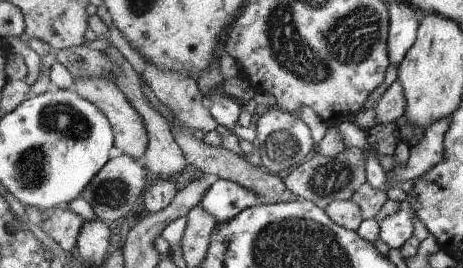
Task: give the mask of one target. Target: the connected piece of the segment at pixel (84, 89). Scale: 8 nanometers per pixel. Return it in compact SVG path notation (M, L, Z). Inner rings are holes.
M76 78L72 88L82 98L88 99L94 106L104 112L109 122L113 124L116 141L114 147L118 153L129 155L131 158L141 158L149 146L149 134L145 122L138 114L133 104L126 99L125 94L115 84L114 80L106 78Z

